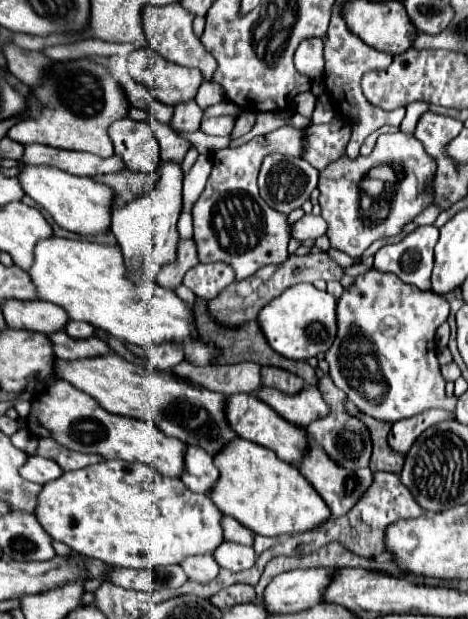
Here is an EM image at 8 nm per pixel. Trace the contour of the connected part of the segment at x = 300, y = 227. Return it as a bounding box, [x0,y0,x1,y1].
[291,213,327,241]

